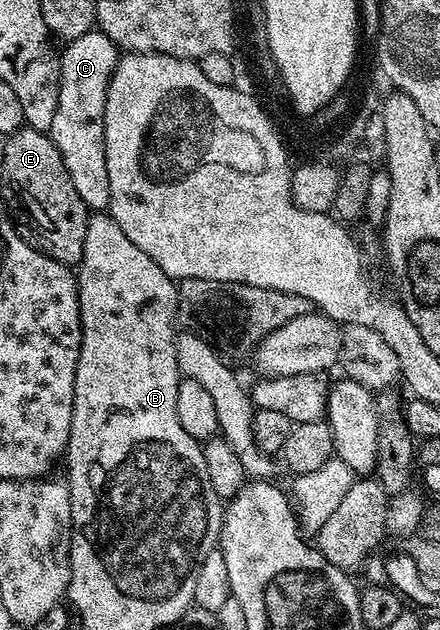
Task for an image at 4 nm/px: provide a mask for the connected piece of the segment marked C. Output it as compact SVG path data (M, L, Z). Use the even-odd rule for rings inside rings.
M98 29L82 33L82 37L69 39L63 44L60 56L60 92L58 109L50 116L50 134L62 161L78 189L78 197L93 212L105 210L110 201L110 177L104 148L104 114L106 93L116 68L118 48L110 37Z

